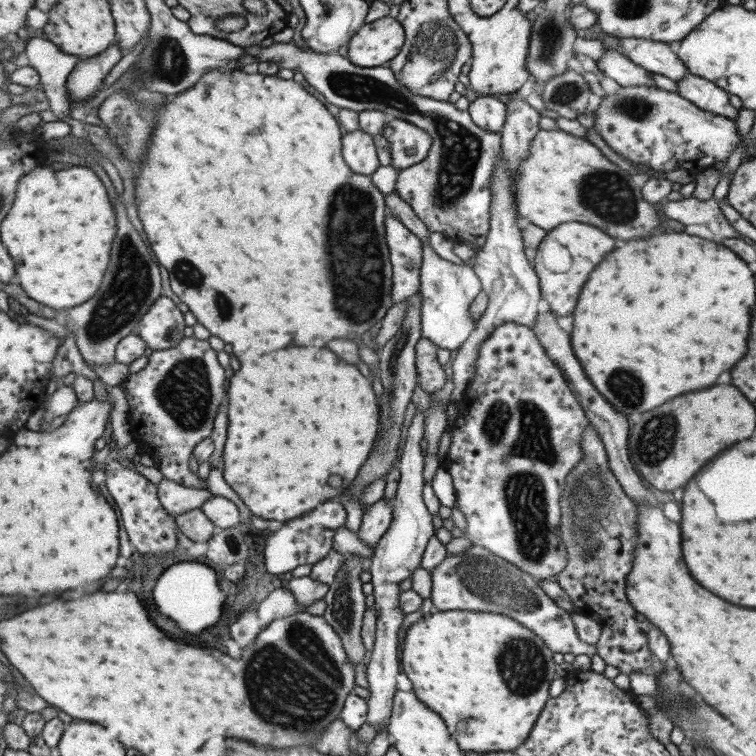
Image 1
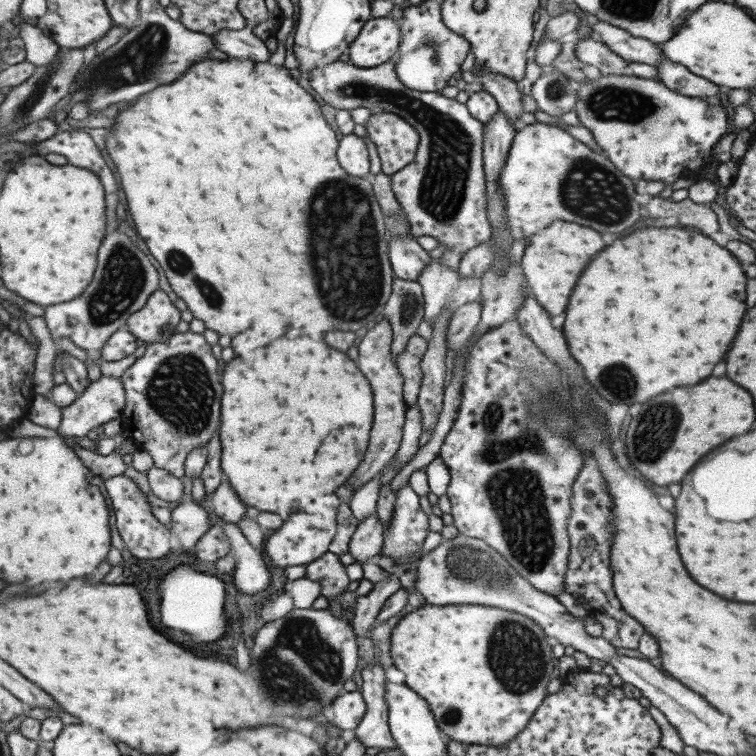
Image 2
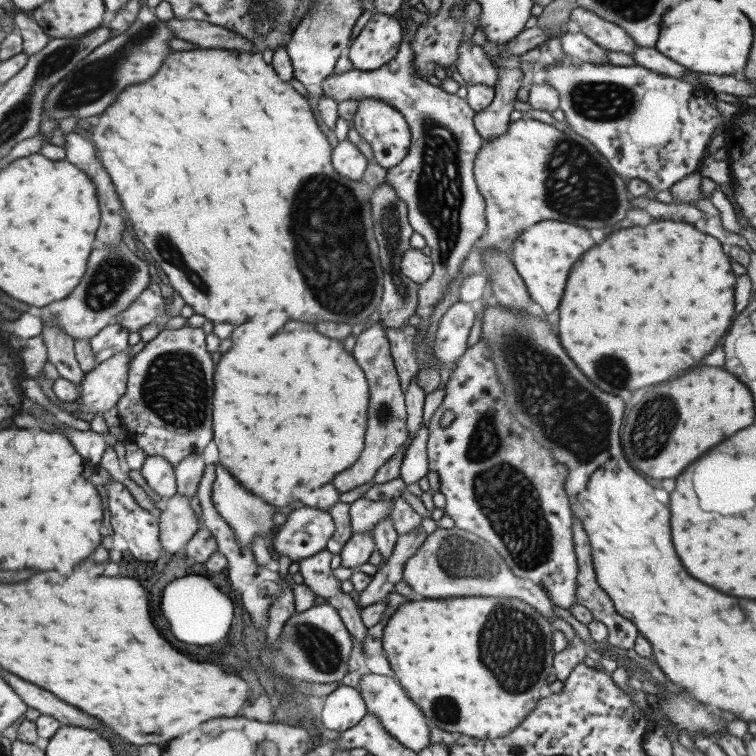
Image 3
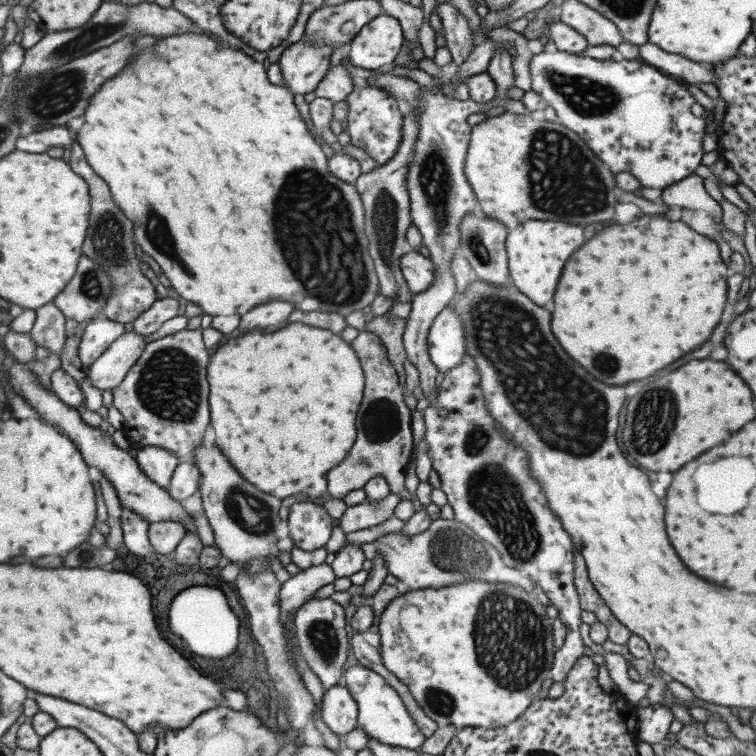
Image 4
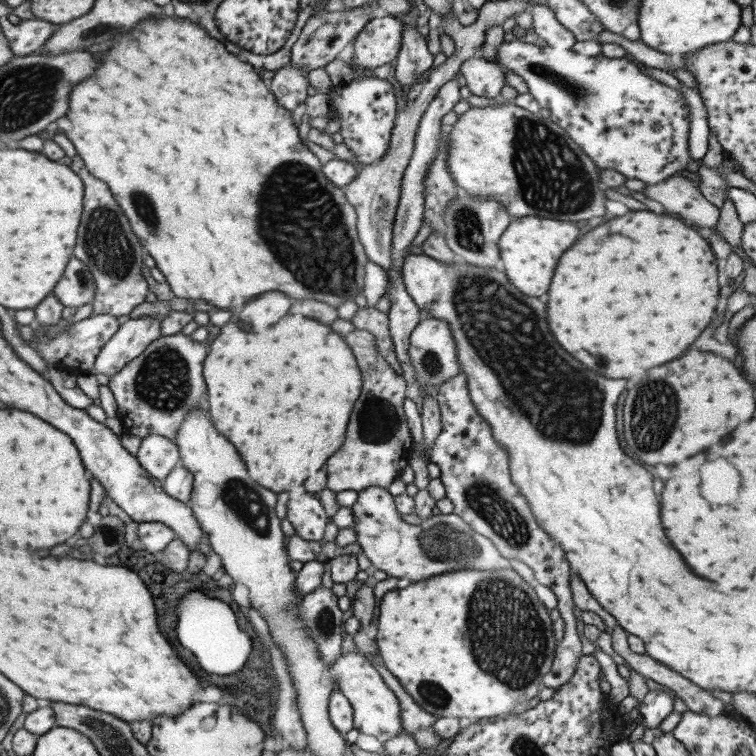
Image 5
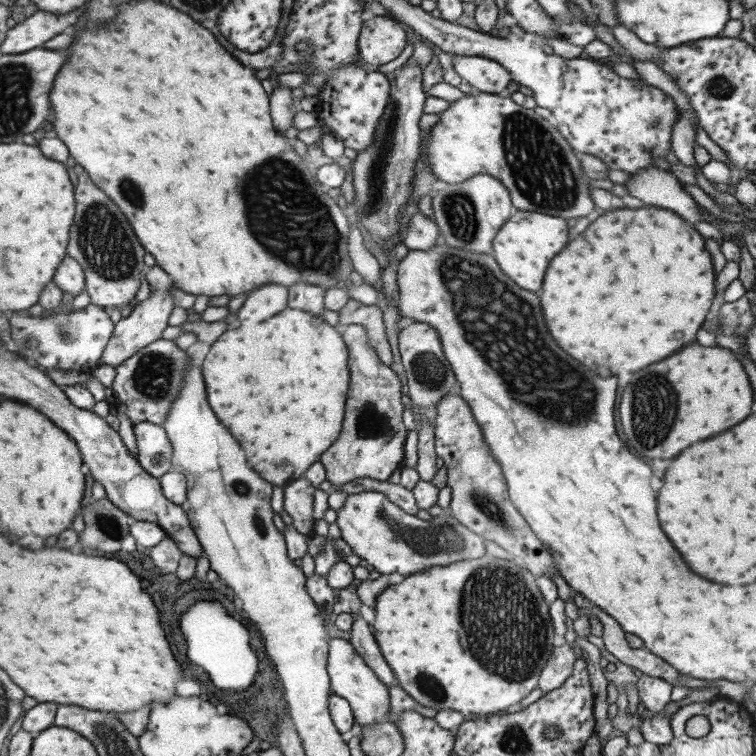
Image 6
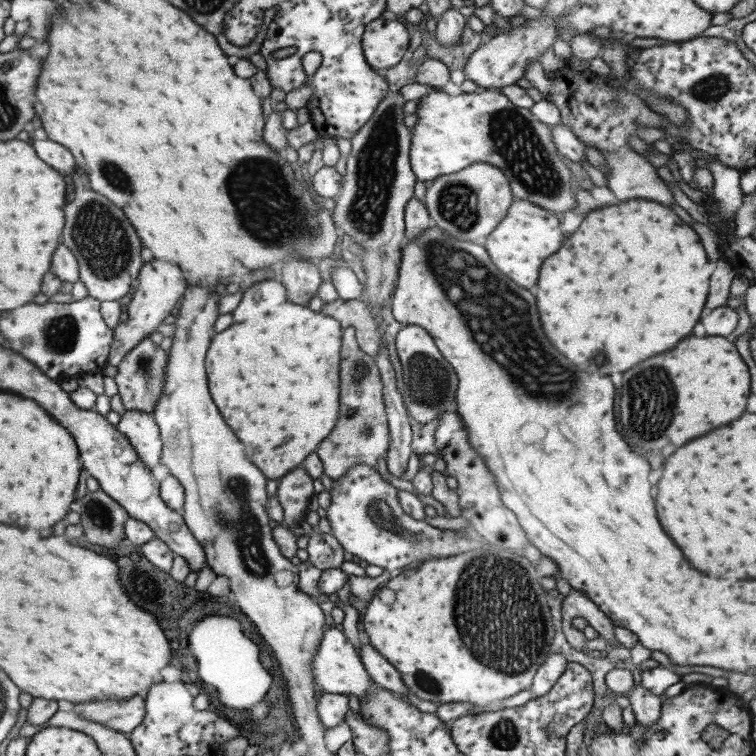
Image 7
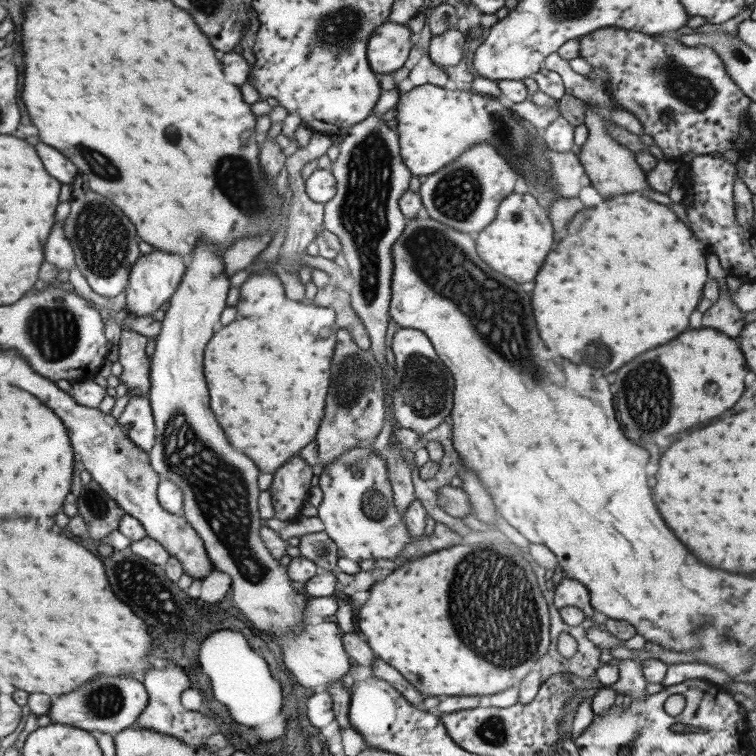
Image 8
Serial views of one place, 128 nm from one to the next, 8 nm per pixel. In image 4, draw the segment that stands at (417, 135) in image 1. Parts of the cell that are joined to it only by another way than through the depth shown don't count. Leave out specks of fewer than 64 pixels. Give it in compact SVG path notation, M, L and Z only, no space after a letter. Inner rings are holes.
M353 84L353 90L344 98L347 105L347 128L349 145L365 151L377 165L385 164L395 157L395 152L402 140L402 115L391 94L373 86Z

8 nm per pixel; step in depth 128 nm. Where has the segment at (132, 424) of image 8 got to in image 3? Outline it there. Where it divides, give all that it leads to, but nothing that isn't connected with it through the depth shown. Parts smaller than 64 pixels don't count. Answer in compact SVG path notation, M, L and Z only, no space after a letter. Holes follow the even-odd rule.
M145 456L139 469L145 484L161 497L170 497L175 492L174 470L171 464L161 456Z

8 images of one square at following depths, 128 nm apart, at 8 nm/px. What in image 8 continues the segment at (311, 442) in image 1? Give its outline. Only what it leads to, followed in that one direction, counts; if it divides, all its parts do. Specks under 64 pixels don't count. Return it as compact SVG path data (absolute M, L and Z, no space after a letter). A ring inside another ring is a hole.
M285 296L285 300L281 300L281 304L277 304L277 306L273 306L273 308L269 308L267 312L263 312L263 314L251 314L251 316L237 316L237 304L235 304L236 307L236 320L233 319L233 322L231 324L227 324L225 328L219 329L219 332L215 332L215 334L212 334L211 340L207 342L204 348L203 352L203 376L205 376L205 380L207 380L207 388L209 388L209 404L211 404L211 410L213 410L213 414L215 414L215 418L217 418L217 424L223 428L223 432L225 432L225 436L227 436L227 440L231 442L231 446L235 448L235 450L239 450L239 452L243 452L245 456L249 456L251 460L253 460L253 464L259 468L259 472L270 472L273 473L274 470L277 470L280 466L283 466L293 454L297 454L305 444L309 444L313 438L315 438L315 432L317 432L317 428L319 428L319 422L321 422L321 418L323 418L323 406L325 406L325 394L327 394L327 386L329 386L329 362L332 358L333 354L333 346L335 346L335 331L337 329L337 326L335 326L335 315L333 312L333 309L328 309L325 307L320 307L315 304L312 304L311 302L303 303L303 302L297 302L295 300L289 300Z

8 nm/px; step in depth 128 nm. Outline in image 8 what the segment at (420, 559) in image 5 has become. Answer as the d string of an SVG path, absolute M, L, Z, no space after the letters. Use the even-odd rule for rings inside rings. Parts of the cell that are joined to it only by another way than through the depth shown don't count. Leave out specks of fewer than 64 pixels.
M351 448L341 454L331 464L323 466L318 475L317 486L321 489L321 504L317 506L317 517L324 526L326 535L343 552L343 557L358 563L360 560L385 562L385 566L397 566L397 554L405 548L405 544L413 542L414 538L407 533L402 516L393 505L393 493L388 481L387 464L373 448Z

